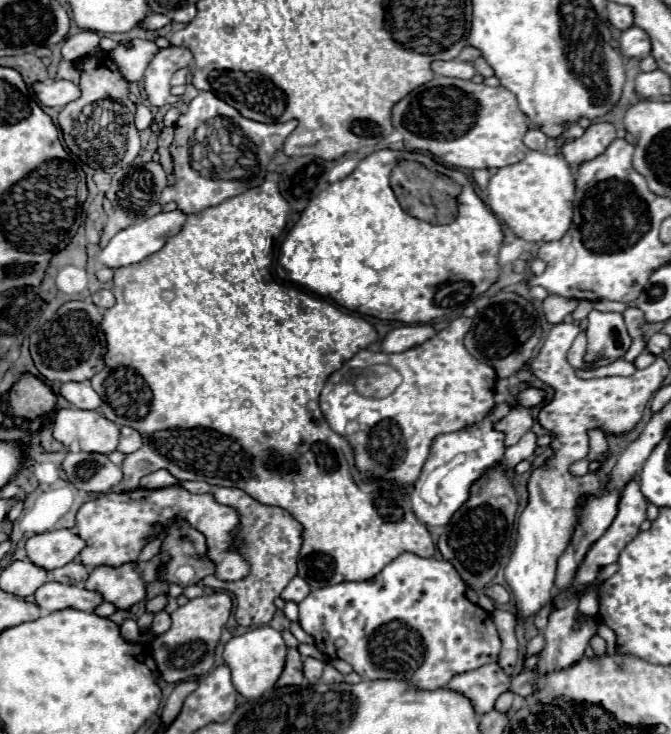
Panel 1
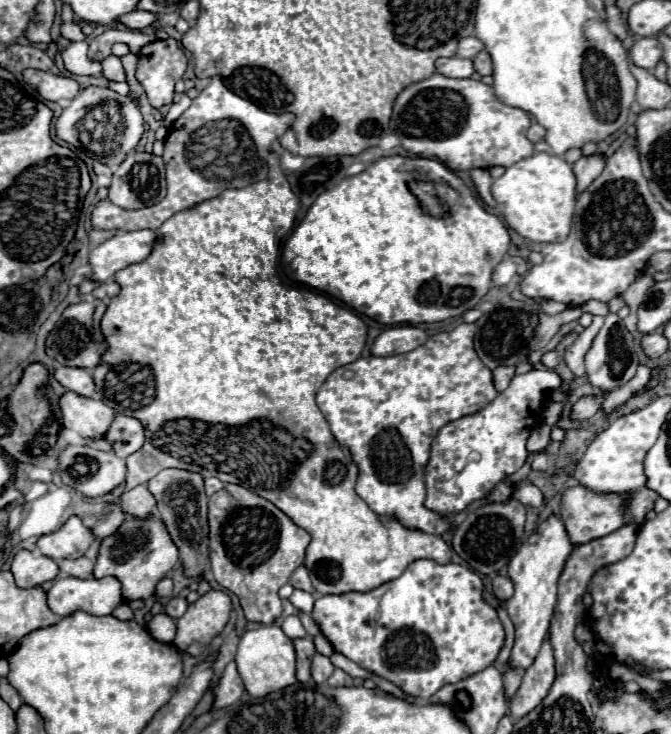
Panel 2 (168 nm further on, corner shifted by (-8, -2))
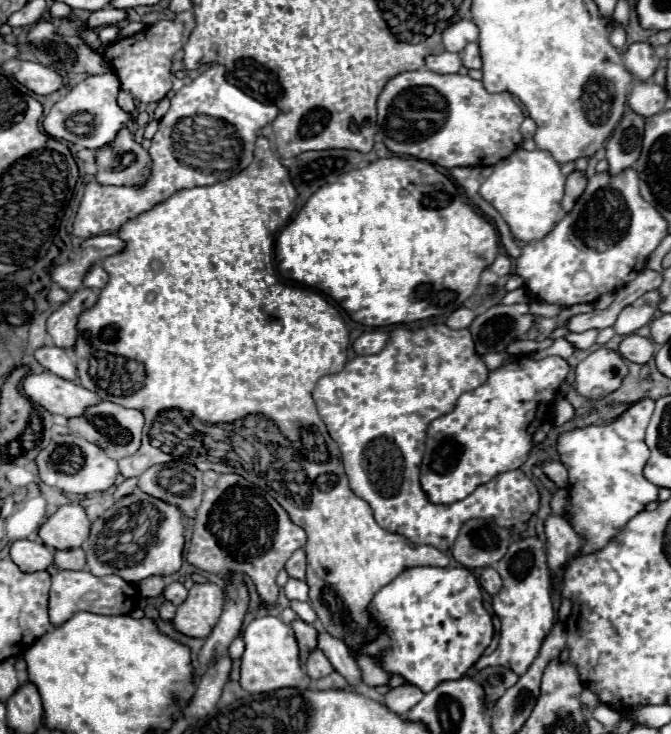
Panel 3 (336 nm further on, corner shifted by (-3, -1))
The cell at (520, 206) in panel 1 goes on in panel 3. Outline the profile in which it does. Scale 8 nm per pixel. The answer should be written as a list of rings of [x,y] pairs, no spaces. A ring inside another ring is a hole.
[[[516,149],[510,157],[494,165],[492,175],[480,187],[480,195],[502,215],[514,239],[530,243],[546,237],[554,229],[556,221],[564,215],[560,205],[564,197],[564,181],[566,177],[560,171],[560,163],[554,161],[550,153],[540,149]]]

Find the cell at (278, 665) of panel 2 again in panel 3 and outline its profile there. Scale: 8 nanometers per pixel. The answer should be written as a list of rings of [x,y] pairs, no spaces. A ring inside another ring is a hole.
[[[274,615],[254,619],[244,631],[242,639],[246,643],[242,663],[240,663],[240,685],[248,693],[268,693],[282,687],[306,687],[308,675],[302,671],[298,661],[298,645],[292,627],[282,623]]]

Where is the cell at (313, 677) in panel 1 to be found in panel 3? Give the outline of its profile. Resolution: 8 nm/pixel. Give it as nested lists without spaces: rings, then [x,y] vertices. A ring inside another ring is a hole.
[[[314,649],[306,661],[306,673],[310,679],[322,679],[334,671],[332,663],[326,659],[326,655],[320,649]]]

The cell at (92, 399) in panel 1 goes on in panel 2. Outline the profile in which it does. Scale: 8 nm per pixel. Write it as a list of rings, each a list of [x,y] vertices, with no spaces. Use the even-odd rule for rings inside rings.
[[[59,366],[53,370],[53,376],[67,388],[75,390],[77,394],[83,396],[93,396],[95,392],[95,382],[91,378],[91,372],[87,368],[77,368],[77,366]]]

